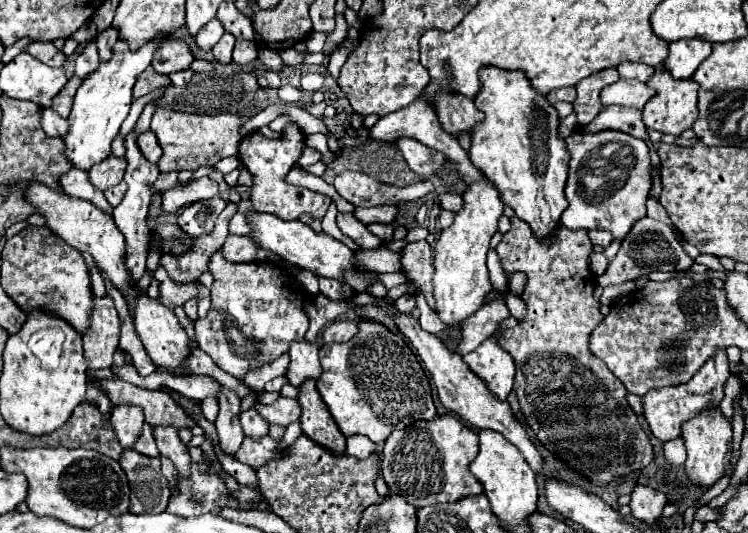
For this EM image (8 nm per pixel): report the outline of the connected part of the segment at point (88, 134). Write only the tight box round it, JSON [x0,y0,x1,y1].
[62,38,162,172]

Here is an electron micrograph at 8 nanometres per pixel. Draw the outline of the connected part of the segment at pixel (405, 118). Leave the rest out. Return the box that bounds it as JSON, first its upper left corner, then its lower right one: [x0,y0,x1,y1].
[370,94,486,184]

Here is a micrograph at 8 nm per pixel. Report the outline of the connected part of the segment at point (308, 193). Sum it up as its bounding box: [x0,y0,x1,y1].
[238,122,332,220]

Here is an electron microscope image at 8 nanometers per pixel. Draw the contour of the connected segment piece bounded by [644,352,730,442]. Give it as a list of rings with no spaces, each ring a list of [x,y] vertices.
[[[716,352],[716,356],[708,360],[690,382],[674,388],[658,388],[658,392],[648,392],[648,396],[644,396],[644,418],[650,424],[652,434],[662,442],[680,438],[684,422],[688,422],[690,418],[698,416],[700,412],[712,406],[720,406],[728,376],[730,376],[730,370],[728,370],[726,352]]]

